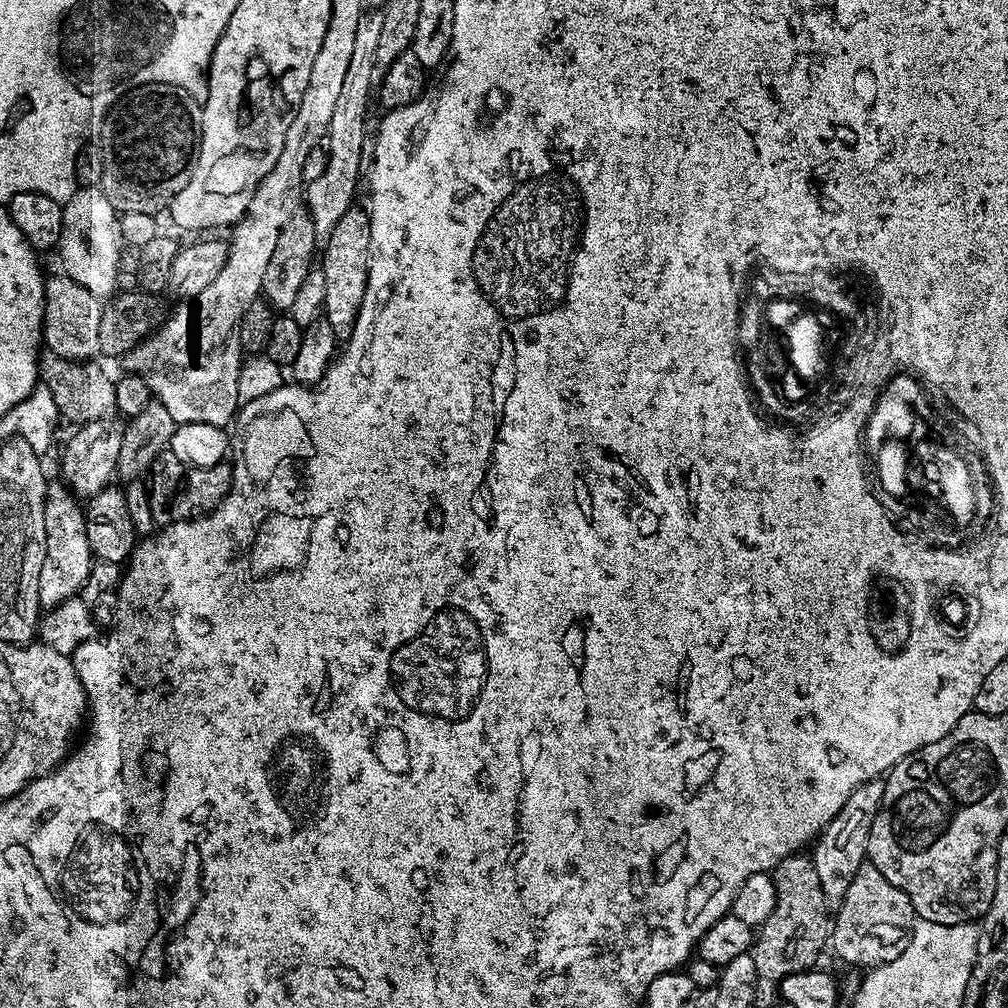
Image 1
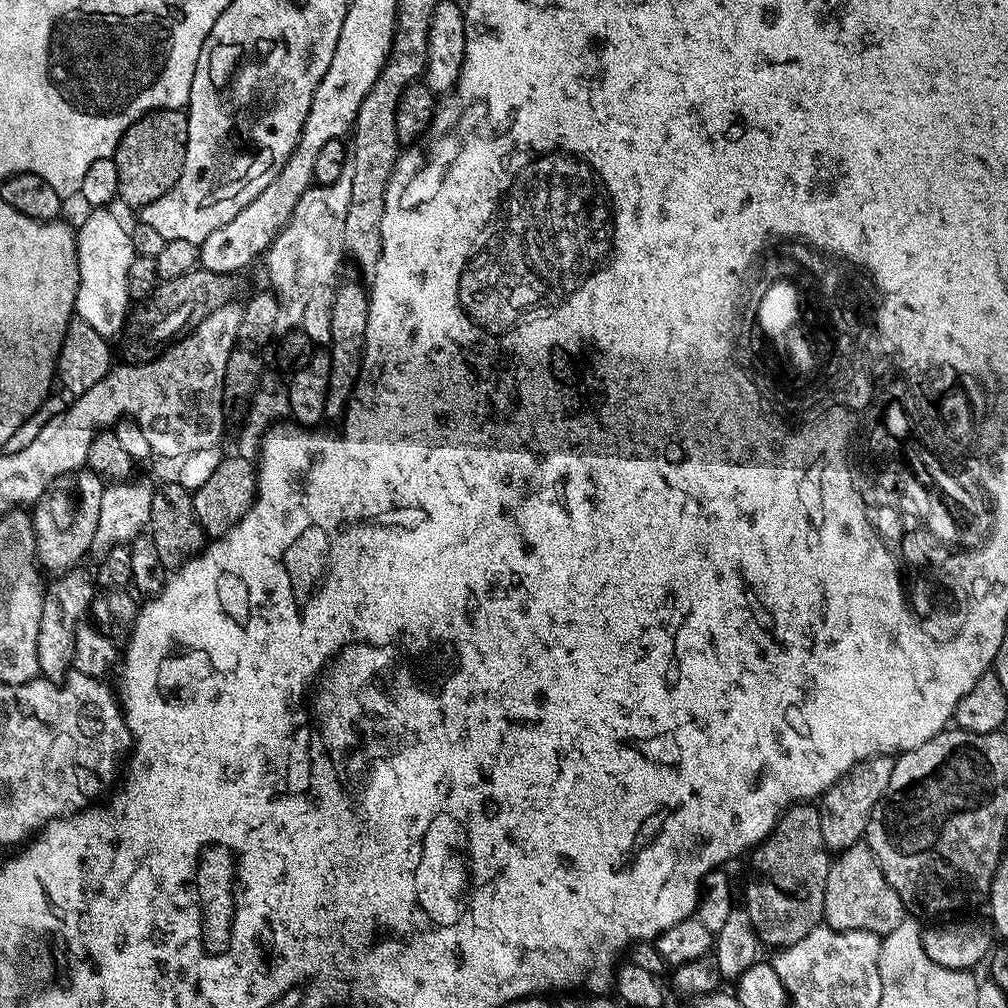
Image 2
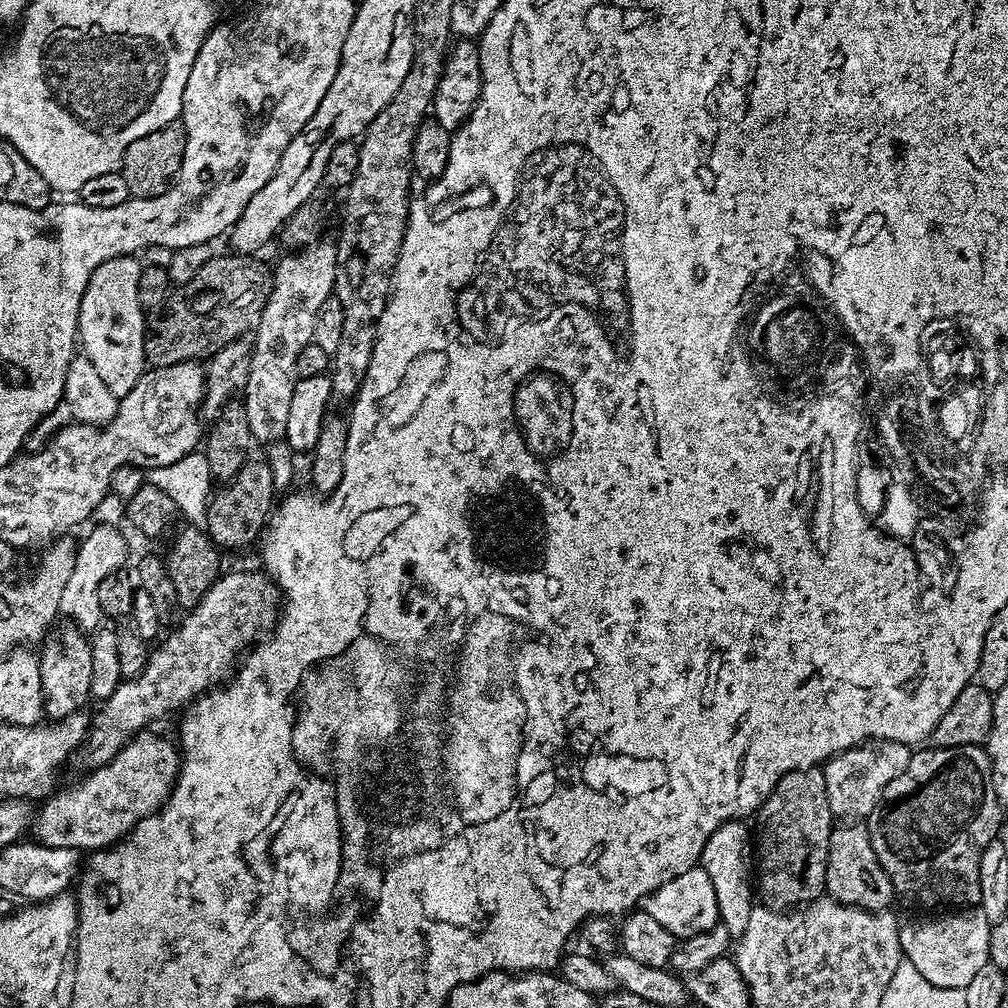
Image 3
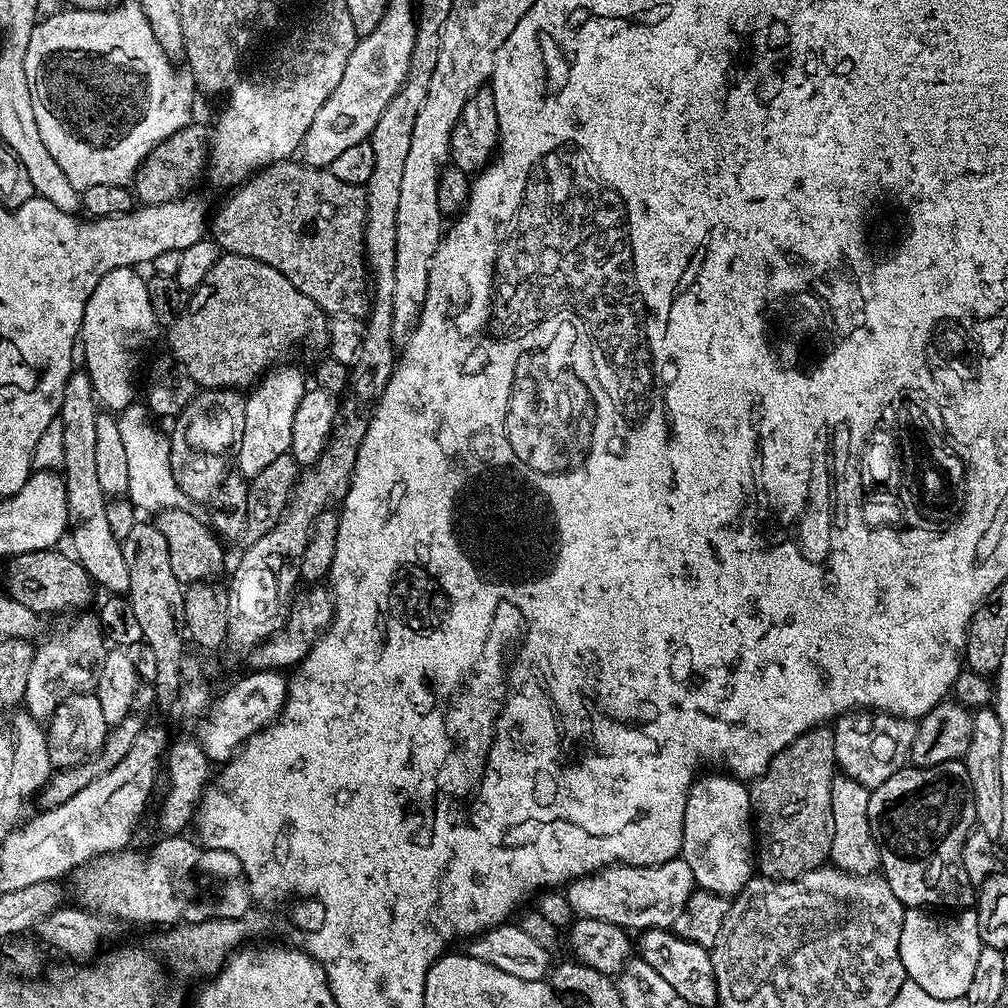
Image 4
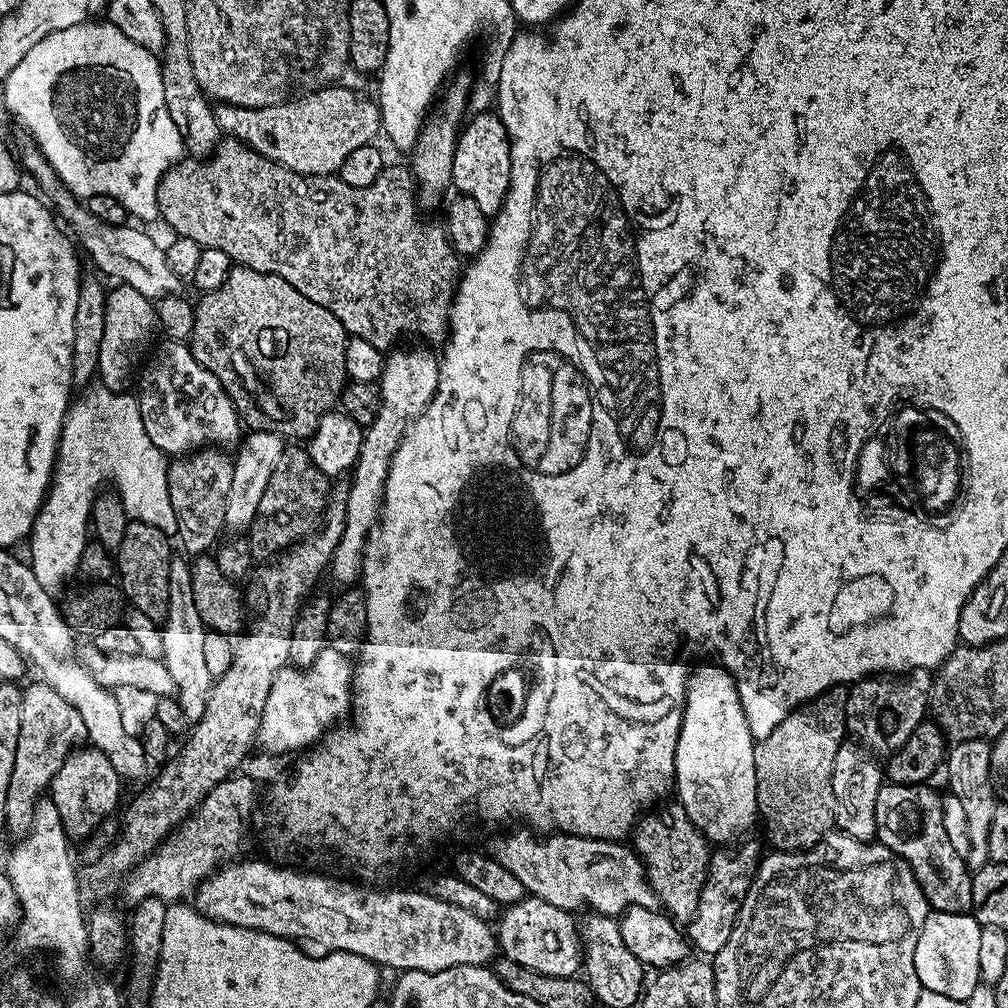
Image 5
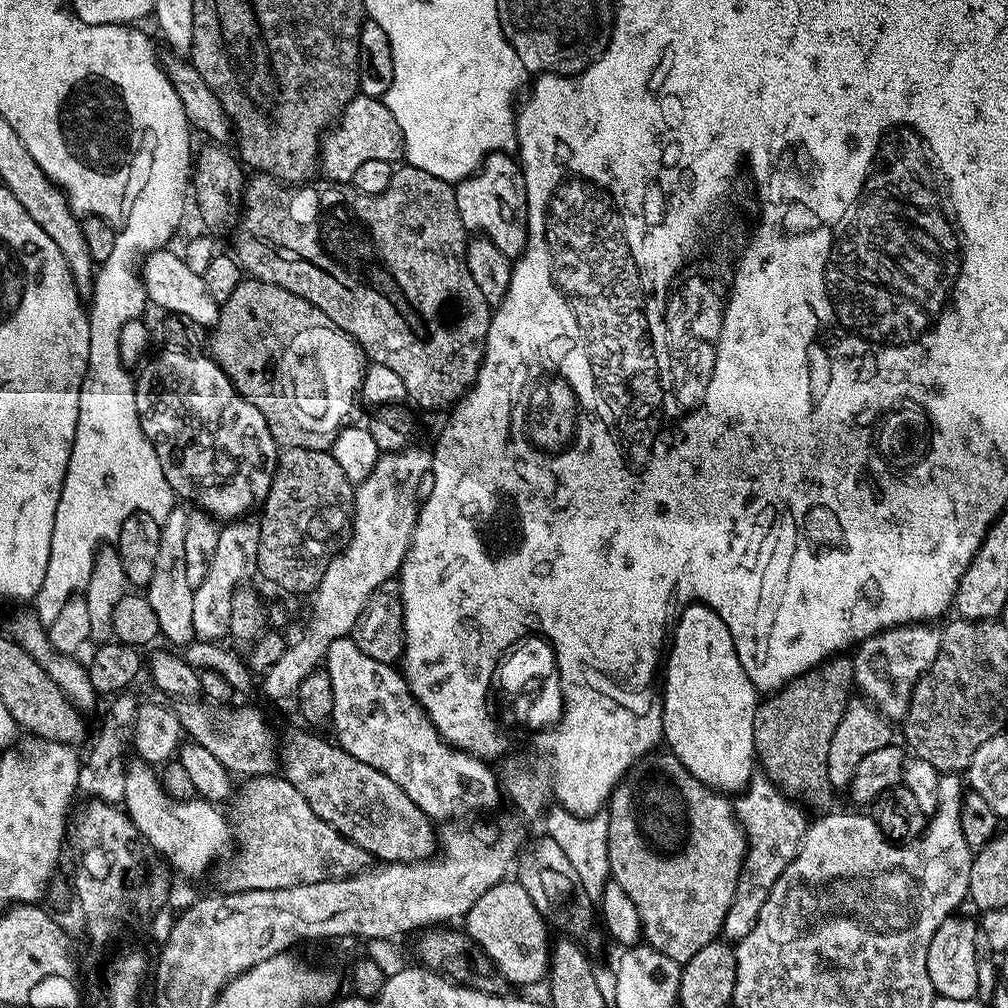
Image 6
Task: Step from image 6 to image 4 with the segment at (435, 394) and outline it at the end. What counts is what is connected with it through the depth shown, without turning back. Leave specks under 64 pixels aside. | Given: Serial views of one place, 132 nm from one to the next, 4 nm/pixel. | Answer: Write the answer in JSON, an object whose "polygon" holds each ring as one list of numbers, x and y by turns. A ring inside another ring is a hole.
{"polygon":[[199,122,182,126,170,138,166,138,141,162,134,177,134,196,141,205,161,204,171,200,179,200,185,195,187,188,196,184,196,179,206,172,206,165,210,155,210,132],[293,158,259,169,232,194,217,210,216,225,210,228,224,252,274,266,278,274,290,278,326,314,367,317,370,307,370,277,364,258,367,202,361,185,341,182,328,168,311,168]]}

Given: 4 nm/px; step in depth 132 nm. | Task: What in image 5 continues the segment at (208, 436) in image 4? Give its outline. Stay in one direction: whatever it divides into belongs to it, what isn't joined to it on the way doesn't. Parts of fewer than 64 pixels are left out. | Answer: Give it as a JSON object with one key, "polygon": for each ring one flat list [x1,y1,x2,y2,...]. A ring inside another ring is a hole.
{"polygon":[[209,446,181,455,168,465,168,493,170,506,174,506,176,536,189,557,207,553,220,532,225,531,226,494,230,494,233,463,227,451]]}

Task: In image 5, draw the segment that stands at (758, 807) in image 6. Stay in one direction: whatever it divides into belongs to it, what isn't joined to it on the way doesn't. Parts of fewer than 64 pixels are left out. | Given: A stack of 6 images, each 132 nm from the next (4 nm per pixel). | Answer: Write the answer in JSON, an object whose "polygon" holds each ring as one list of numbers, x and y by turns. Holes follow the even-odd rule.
{"polygon":[[745,839,739,846,711,853,708,862,708,878,705,880,704,889,698,898,696,917,687,921,686,924,686,935,691,947,695,951,697,948,700,951,697,953,703,954,705,957,715,957,716,952,722,950,722,946,726,946,726,941,730,938,730,930,734,930,738,910,750,890,752,880,756,876,756,869,760,866,762,859,760,844,756,840,747,840]]}

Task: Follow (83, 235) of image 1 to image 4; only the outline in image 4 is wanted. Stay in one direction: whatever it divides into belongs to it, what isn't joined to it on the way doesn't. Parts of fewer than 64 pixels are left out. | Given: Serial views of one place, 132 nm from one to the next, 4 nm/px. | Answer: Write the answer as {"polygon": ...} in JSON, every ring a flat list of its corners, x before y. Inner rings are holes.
{"polygon":[[119,268,118,270,110,270,110,274,106,274,102,278,102,282,98,282,94,286,94,290,88,293,88,301,86,302,86,310,84,311,84,317,82,318,82,326,80,327,80,334,78,337,79,343,82,345,82,352,84,348,84,364,90,382,94,386,94,394,96,395,97,405,101,409,107,410,112,414,119,414,130,407,132,403,137,399,136,396,136,371,140,368,140,363,144,360,144,347,152,340,152,335,158,331,158,325,154,318,154,306,150,306,150,294,148,293,148,280,145,277,139,276,139,271,136,268]]}

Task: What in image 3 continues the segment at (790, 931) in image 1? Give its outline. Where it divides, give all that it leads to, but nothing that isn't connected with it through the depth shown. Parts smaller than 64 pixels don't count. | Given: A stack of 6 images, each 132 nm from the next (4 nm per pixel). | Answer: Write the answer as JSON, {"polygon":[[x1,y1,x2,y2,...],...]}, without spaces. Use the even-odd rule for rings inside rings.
{"polygon":[[823,767,787,772,755,813,754,884,763,907,795,910,825,895,827,852,834,817,826,802]]}

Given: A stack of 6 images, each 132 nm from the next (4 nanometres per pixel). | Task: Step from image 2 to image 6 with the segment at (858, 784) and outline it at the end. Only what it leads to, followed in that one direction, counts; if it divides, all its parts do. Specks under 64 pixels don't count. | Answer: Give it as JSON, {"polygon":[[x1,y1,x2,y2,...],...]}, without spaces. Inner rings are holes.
{"polygon":[[921,622,919,624,900,624,896,628,887,628,885,632,879,632,868,636,865,640,855,645,852,656,852,679,855,687,860,688,859,695,874,705,885,720,889,722,903,721,908,714,912,691,916,689,916,683,921,676,927,672,934,658,938,658,938,646,940,645,940,632,931,623]]}

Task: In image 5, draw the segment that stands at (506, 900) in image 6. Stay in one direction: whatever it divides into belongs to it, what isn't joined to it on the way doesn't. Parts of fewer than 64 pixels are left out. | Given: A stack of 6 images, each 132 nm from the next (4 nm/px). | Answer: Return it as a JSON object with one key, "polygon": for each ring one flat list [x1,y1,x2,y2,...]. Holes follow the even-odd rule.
{"polygon":[[525,895,518,903,507,905,499,915,494,928,499,951,518,962,518,966,530,966,538,974,576,976,582,968,582,945,578,920,572,916,575,915,567,908,550,906,542,898]]}

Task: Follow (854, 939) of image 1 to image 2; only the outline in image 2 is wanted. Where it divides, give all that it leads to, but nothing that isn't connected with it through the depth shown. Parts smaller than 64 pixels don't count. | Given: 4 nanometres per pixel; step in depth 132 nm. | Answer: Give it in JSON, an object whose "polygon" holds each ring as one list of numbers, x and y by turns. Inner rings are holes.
{"polygon":[[860,841,839,853,829,865,826,893,823,899,823,923,839,932,846,929,866,929,885,936,897,929,906,918,901,896,882,874,867,841]]}

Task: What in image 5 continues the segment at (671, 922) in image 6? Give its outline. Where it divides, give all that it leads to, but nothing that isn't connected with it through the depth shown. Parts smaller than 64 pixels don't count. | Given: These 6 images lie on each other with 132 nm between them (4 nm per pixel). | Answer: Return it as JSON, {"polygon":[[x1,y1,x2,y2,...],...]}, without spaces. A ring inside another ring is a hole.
{"polygon":[[679,802,667,804,660,806,665,808,652,810,657,812,649,811,639,817,634,828,634,851,644,863,644,874,656,892,656,899,663,911,677,921,687,922,696,917,698,898,708,878,710,844,694,826,694,822,690,822,686,810]]}

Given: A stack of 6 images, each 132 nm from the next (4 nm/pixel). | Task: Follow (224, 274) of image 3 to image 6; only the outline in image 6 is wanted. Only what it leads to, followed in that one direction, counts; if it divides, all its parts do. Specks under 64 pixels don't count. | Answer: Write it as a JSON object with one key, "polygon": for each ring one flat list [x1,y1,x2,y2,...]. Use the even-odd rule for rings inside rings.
{"polygon":[[244,278,241,279,238,290,234,290,234,294,230,294,230,298,226,298,226,302,220,305,220,316,210,332,210,348,211,344,211,359,215,360,217,366,230,378,230,382,236,387,238,394,242,398,246,398,246,402,258,406,258,414,262,414,262,418,266,418,266,426,270,426,270,434,276,445,281,449,309,448,310,450,322,450,323,452,329,451,326,442,331,444,334,442,337,432,349,419,346,410,354,410,350,398,358,398,360,383,366,367,362,349,350,334,346,334,341,328,334,326,334,322,330,322,330,318,326,318,326,314,322,314,322,310,318,310,318,306,306,302,306,298,298,298,298,294,290,294,290,290,286,290,282,286,274,286,265,280]]}

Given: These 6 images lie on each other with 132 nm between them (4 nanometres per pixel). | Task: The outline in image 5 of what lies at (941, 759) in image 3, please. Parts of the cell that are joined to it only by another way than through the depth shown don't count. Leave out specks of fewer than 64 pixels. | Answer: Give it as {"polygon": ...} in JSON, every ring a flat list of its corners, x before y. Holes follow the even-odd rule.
{"polygon":[[885,783,878,790,878,806,876,807,876,840,884,844,894,855,900,856,914,870,920,883,920,889,929,905,938,912,972,911,972,872,965,863,965,857,950,846,950,837,946,834,946,826,942,826,942,796,934,789,923,784]]}

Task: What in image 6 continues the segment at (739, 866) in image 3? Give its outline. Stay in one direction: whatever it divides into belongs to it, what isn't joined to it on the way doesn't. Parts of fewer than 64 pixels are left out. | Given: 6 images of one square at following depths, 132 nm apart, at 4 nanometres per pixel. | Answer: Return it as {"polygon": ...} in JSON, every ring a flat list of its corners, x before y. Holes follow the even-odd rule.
{"polygon":[[693,602,681,612,684,613,675,617,674,635,666,652,668,669,664,672,664,688,662,687,662,740,680,759,682,766,686,766,686,770,690,770,690,774,694,774,694,778,698,778,706,787,714,788,721,794,736,794,748,785,749,778,754,774,754,714,758,703,758,689,752,685,746,670,742,670,738,662,734,638,726,622,722,622,722,618,718,618,718,614,705,604]]}

